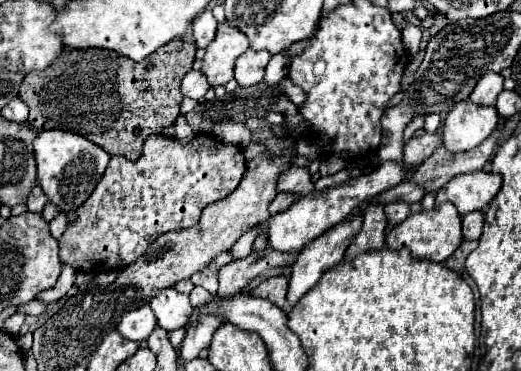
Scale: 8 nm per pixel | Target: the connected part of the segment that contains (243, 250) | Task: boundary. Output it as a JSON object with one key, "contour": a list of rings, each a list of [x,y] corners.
{"contour":[[[257,226],[257,228],[249,230],[247,234],[243,234],[243,236],[237,240],[237,244],[233,244],[233,248],[229,250],[231,256],[233,256],[233,258],[243,258],[243,256],[247,256],[247,254],[251,252],[253,240],[255,240],[255,236],[259,234],[259,230],[261,230],[261,226]]]}

